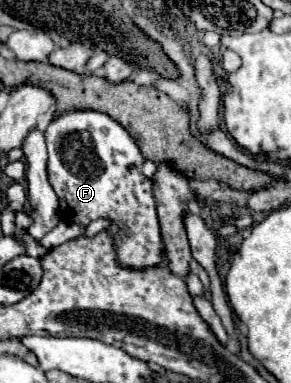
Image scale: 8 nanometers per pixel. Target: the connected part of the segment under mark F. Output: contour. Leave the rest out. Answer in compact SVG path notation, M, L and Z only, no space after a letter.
M72 110L50 122L46 128L48 146L48 182L60 200L60 216L66 222L88 226L98 218L108 218L108 236L116 246L116 260L130 270L146 270L162 264L162 238L152 196L152 180L142 174L144 158L132 136L108 114L94 110Z

